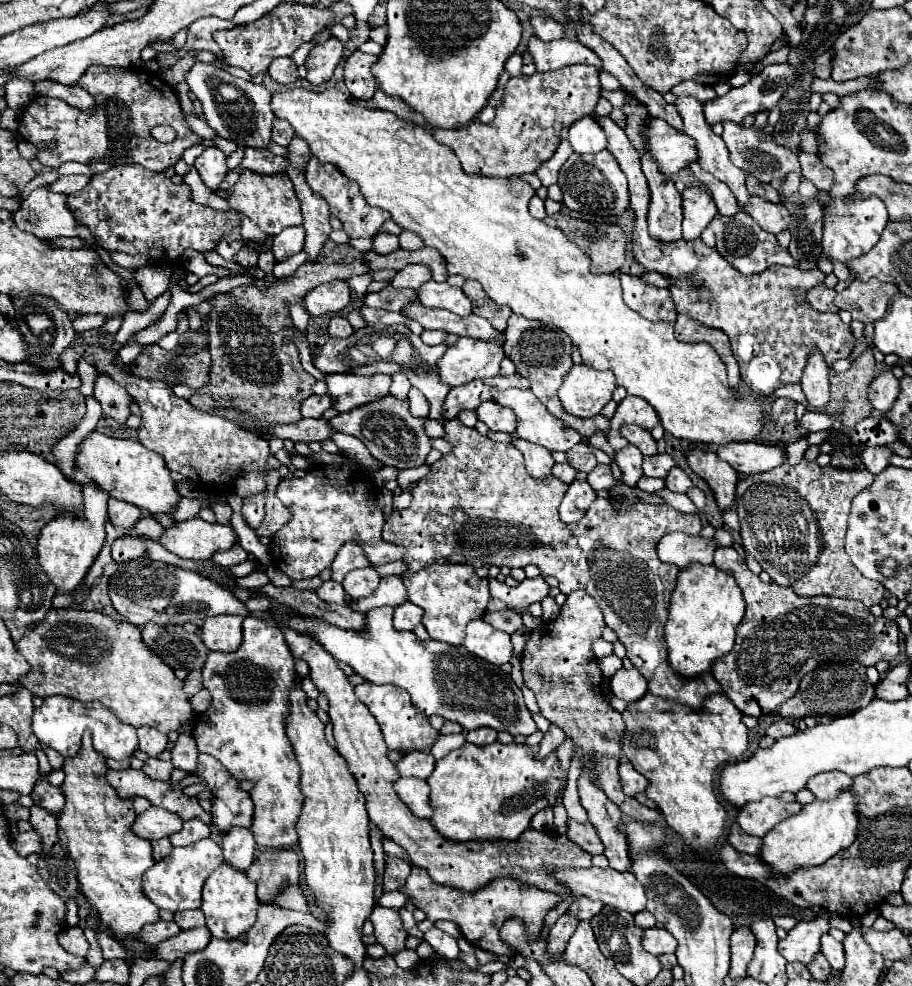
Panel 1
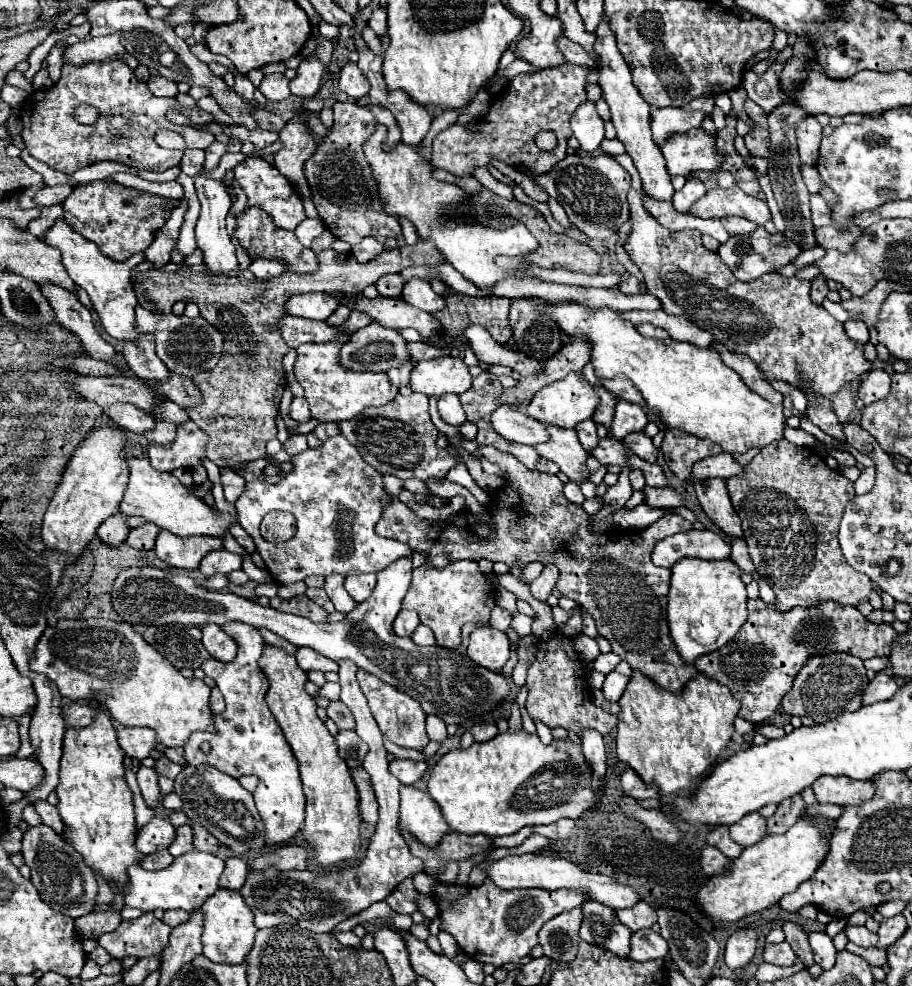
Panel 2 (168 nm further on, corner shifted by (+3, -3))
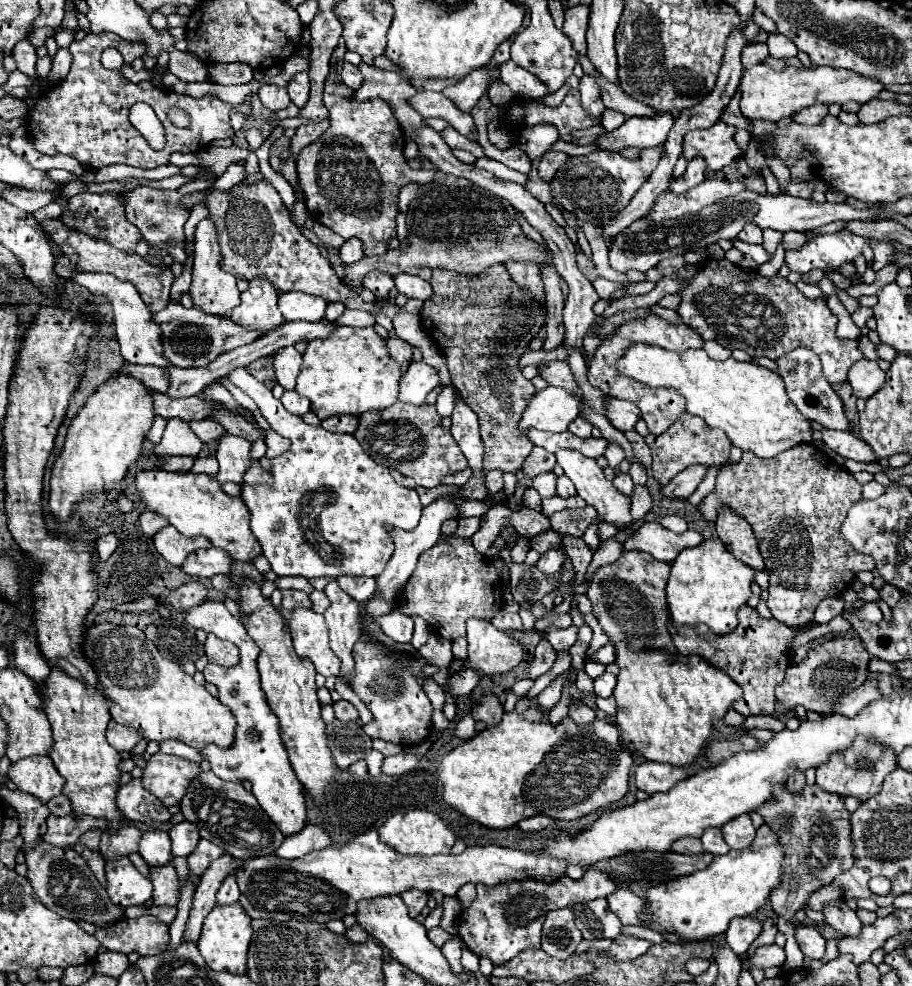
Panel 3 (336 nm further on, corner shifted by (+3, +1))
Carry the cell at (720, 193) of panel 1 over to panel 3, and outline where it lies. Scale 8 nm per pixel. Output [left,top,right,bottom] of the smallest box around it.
[738,223,762,245]

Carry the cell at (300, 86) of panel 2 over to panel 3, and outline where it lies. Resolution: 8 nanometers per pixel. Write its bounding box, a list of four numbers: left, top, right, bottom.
[288,71,310,109]

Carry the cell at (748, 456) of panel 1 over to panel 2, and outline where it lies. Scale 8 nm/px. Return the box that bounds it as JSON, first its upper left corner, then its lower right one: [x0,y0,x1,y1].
[692,453,744,481]

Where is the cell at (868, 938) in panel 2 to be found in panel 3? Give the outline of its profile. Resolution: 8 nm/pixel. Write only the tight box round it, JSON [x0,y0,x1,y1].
[822,899,862,935]

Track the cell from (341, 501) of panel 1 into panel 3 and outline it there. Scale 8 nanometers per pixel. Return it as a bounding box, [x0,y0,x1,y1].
[228,367,422,579]

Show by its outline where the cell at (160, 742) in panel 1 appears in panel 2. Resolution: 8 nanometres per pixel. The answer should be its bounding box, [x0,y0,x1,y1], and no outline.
[118,727,158,759]

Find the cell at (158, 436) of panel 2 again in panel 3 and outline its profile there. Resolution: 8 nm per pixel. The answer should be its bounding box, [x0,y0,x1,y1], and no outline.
[154,419,203,457]

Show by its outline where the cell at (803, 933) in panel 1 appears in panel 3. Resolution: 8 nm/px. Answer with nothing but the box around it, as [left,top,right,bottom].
[748,945,786,969]

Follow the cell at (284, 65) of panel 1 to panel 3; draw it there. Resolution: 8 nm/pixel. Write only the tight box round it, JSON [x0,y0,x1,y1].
[258,85,290,111]

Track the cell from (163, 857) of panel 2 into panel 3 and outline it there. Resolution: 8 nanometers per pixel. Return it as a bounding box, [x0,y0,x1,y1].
[150,863,178,905]

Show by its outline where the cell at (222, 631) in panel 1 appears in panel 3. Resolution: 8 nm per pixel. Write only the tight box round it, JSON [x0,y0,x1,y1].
[204,635,240,667]

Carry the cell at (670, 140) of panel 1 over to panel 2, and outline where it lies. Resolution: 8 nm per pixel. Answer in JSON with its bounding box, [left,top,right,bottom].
[662,129,722,177]

